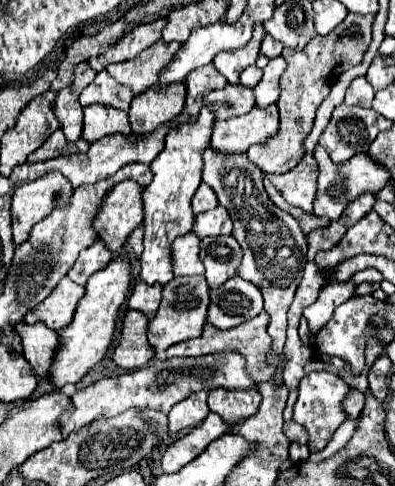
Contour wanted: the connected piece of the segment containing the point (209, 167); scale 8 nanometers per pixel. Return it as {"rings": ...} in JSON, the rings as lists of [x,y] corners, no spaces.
{"rings":[[[205,149],[203,153],[203,181],[215,191],[219,205],[223,205],[229,211],[229,217],[233,221],[233,231],[231,235],[237,239],[237,243],[243,249],[243,261],[239,265],[239,277],[245,281],[251,281],[259,287],[259,291],[263,293],[265,299],[265,311],[271,317],[269,323],[269,335],[273,337],[273,349],[279,353],[279,357],[271,355],[269,361],[273,365],[279,363],[279,359],[283,359],[283,345],[285,345],[285,329],[287,329],[287,309],[293,301],[293,295],[297,291],[297,285],[303,277],[303,267],[307,263],[307,237],[303,235],[303,231],[299,229],[297,219],[293,219],[289,213],[281,211],[279,207],[273,205],[273,201],[267,197],[267,191],[263,187],[263,173],[257,165],[253,165],[247,159],[247,153],[233,153],[231,157],[227,157],[227,153],[215,153],[215,149]]]}

